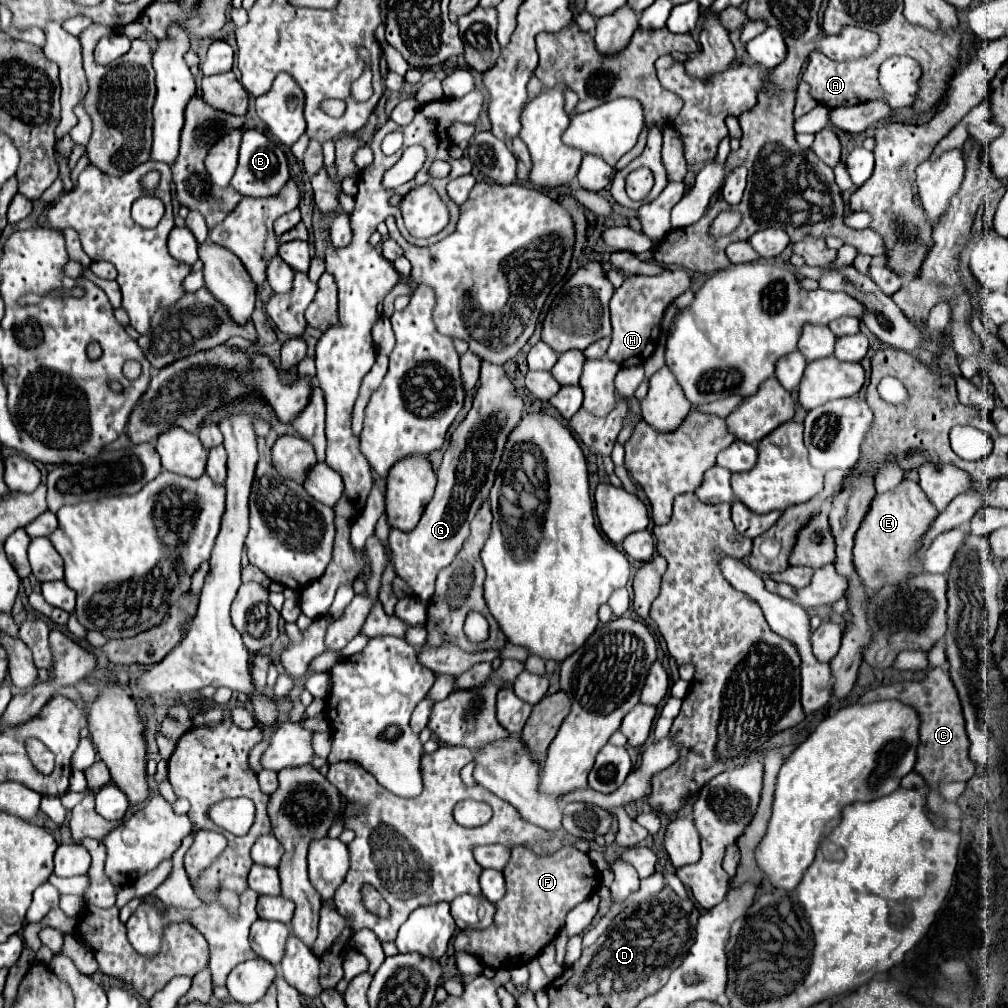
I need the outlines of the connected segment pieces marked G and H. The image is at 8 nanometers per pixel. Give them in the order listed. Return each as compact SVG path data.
M482 362L480 380L482 386L478 388L474 406L464 422L454 430L442 464L436 470L438 486L418 526L410 532L402 532L396 528L390 530L388 544L392 550L396 574L404 578L410 584L412 592L424 602L432 598L436 574L452 562L452 558L468 538L472 516L488 498L488 492L494 484L506 438L522 418L522 398L514 392L514 386L506 378L502 366Z
M664 270L658 276L626 276L624 284L614 292L610 300L612 314L612 344L608 348L608 358L618 362L622 368L632 368L644 364L656 348L660 322L664 310L690 288L690 276L686 270Z

